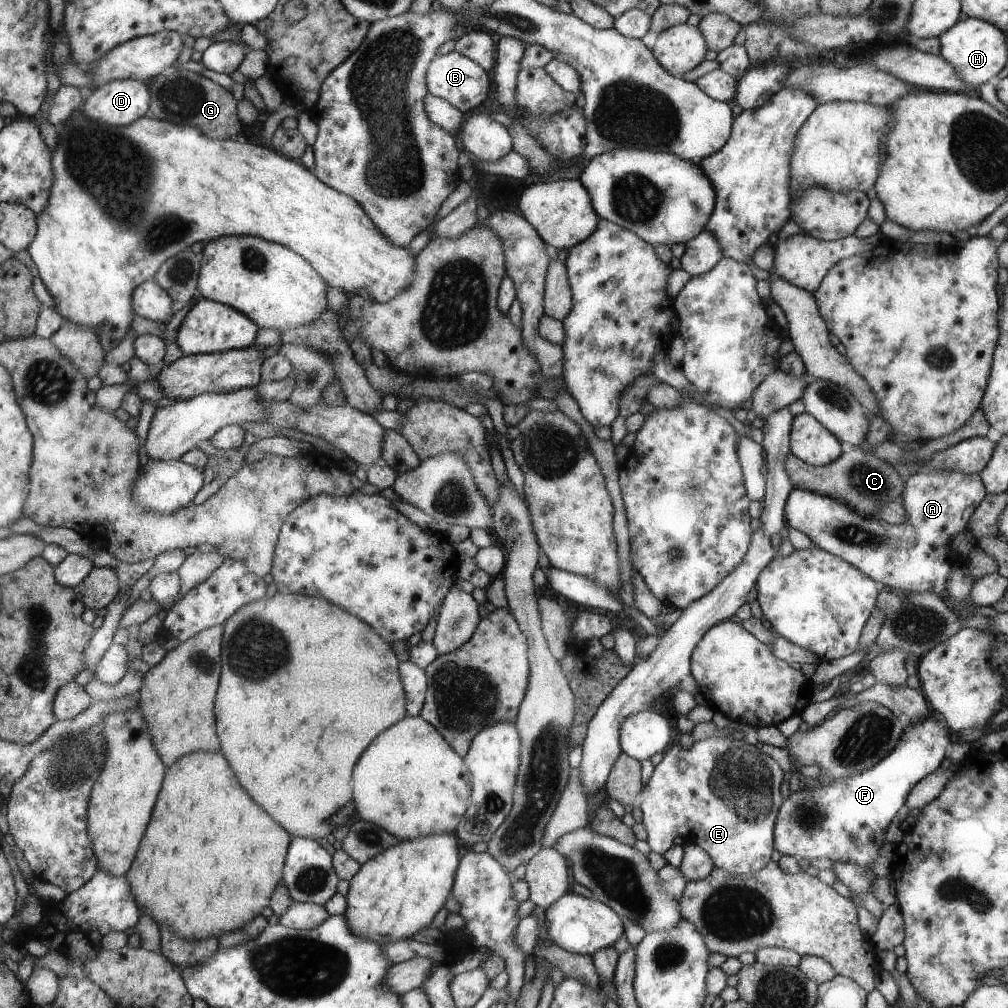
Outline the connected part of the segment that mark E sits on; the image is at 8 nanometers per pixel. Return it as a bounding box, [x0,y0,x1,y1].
[636,737,783,875]

